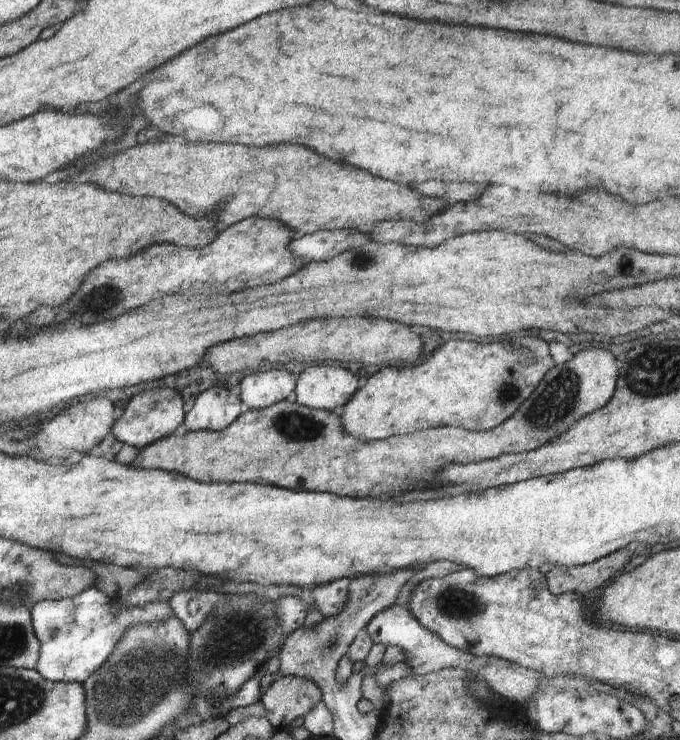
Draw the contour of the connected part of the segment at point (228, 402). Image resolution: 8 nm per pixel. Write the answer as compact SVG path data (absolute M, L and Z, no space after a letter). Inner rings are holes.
M216 385L194 399L192 409L185 414L184 422L190 432L221 431L246 410L246 404L238 395Z

